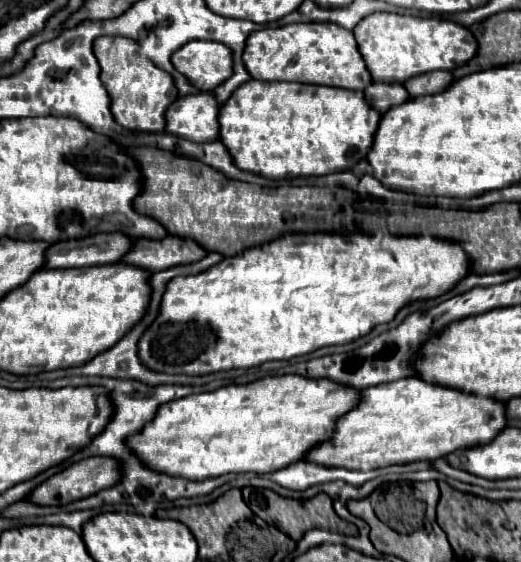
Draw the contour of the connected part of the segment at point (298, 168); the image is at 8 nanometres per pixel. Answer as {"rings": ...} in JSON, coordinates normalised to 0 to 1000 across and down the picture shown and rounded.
{"rings":[[[476,142],[461,157],[453,157],[445,164],[445,171],[434,178],[434,185],[422,192],[422,249],[438,263],[449,295],[457,295],[468,306],[484,306],[484,310],[507,313],[514,320],[553,320],[553,317],[572,317],[572,313],[622,313],[622,310],[668,302],[679,292],[687,292],[702,278],[702,270],[706,270],[706,263],[714,256],[714,242],[722,235],[726,217],[729,217],[729,203],[722,196],[714,196],[699,181],[699,167],[683,164],[683,160],[637,160],[633,153],[576,153],[568,146],[499,146],[499,142]]]}

